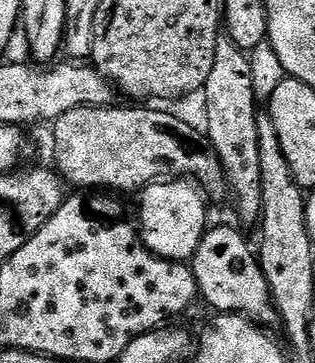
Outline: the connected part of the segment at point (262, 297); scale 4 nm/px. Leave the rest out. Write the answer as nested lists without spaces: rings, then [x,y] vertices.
[[[209,227],[205,231],[196,255],[190,261],[192,273],[196,275],[196,286],[202,300],[220,314],[239,314],[261,325],[275,325],[278,317],[272,304],[272,295],[266,278],[260,269],[257,253],[244,241],[236,228]]]

